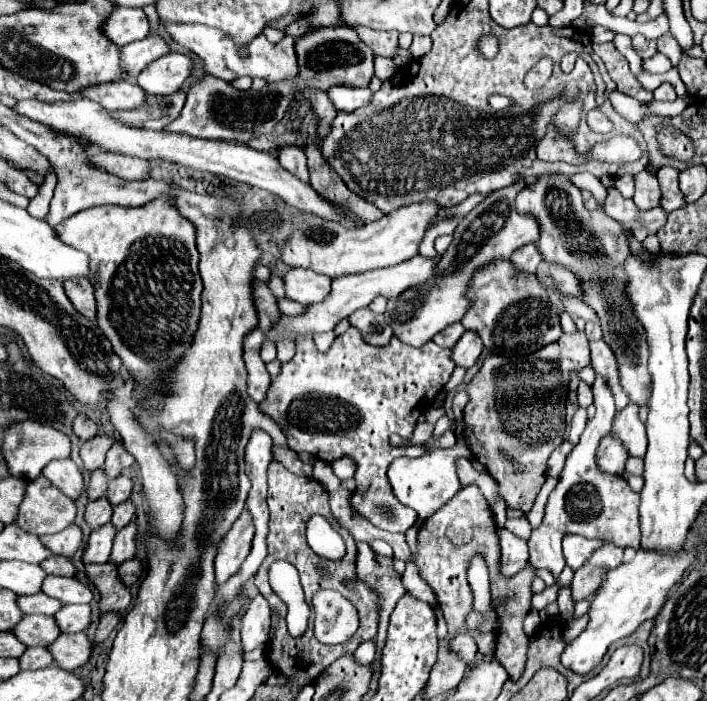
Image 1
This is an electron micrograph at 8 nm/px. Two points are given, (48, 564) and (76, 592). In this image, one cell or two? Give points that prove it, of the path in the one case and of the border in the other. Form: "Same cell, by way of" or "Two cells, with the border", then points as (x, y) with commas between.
Two cells, with the border (48, 575), (58, 575), (65, 577), (75, 576)

